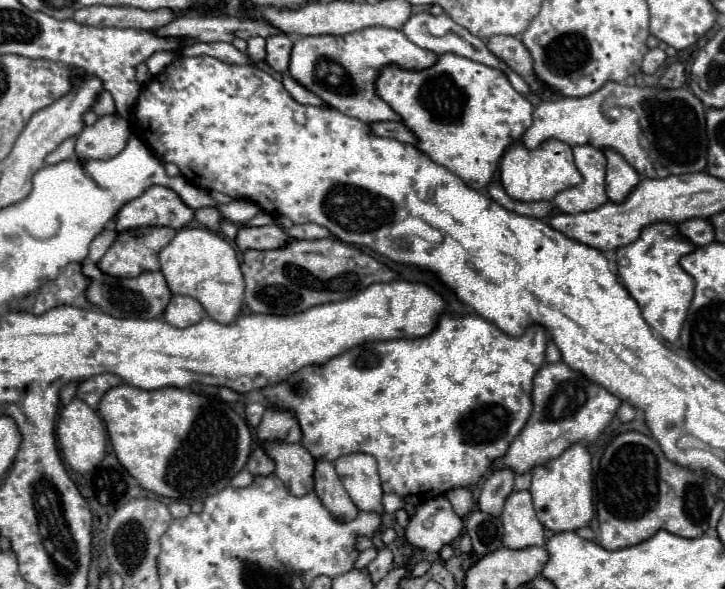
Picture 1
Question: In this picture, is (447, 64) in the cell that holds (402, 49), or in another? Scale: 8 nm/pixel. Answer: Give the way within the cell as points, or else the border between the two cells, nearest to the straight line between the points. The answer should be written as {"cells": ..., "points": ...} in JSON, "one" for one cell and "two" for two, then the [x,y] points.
{"cells":"two","points":[[382,100],[376,95],[375,82],[380,69],[384,65],[395,63],[404,69],[425,69],[432,67],[439,56]]}

